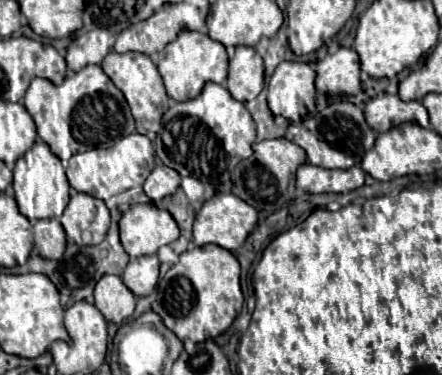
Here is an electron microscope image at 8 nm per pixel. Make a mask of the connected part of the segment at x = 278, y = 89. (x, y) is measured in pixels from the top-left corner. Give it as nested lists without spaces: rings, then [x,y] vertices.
[[[282,61],[268,83],[268,107],[292,123],[306,119],[314,107],[314,69],[306,63]]]

